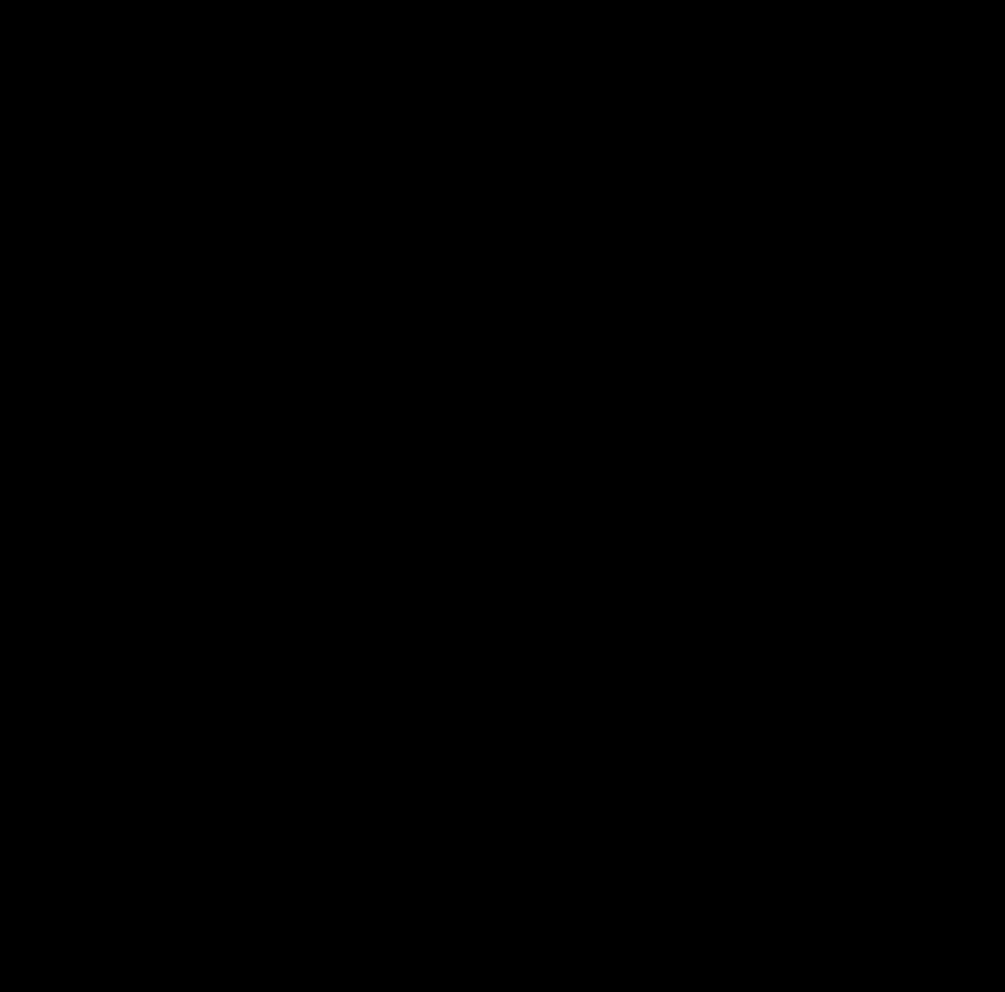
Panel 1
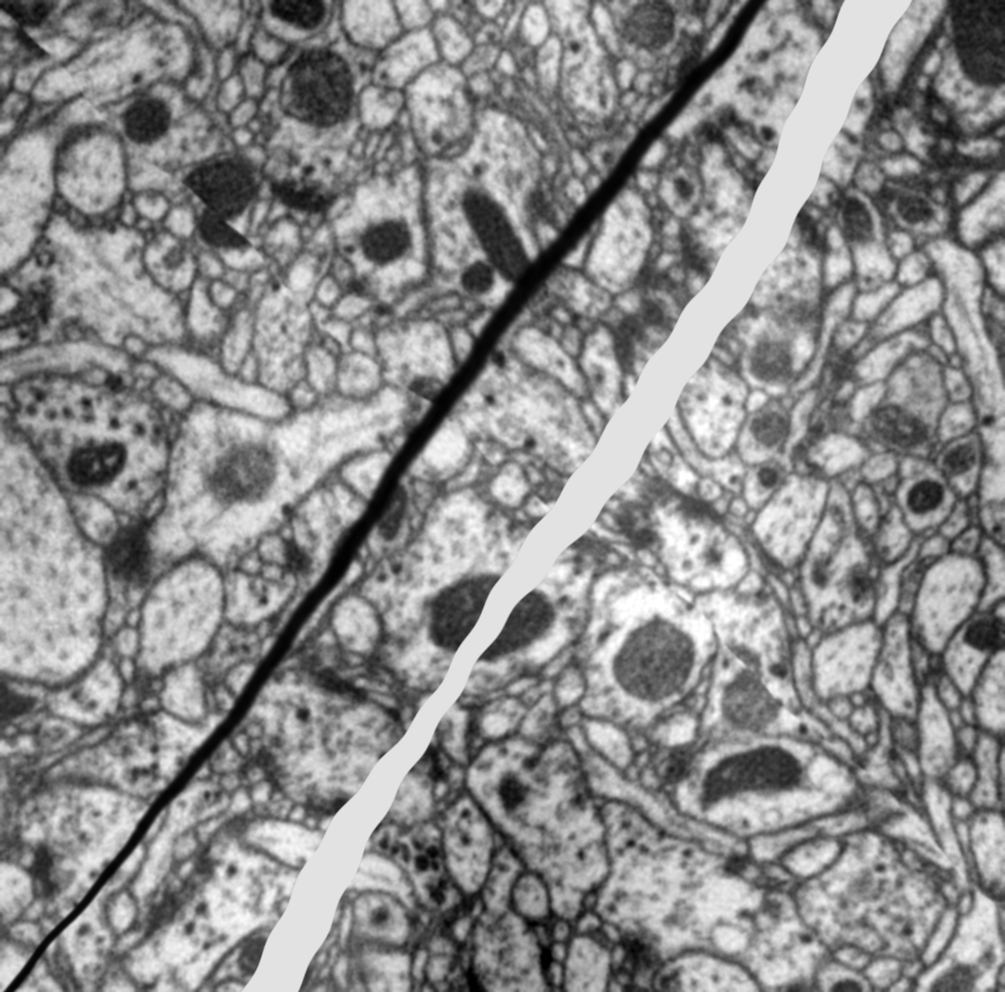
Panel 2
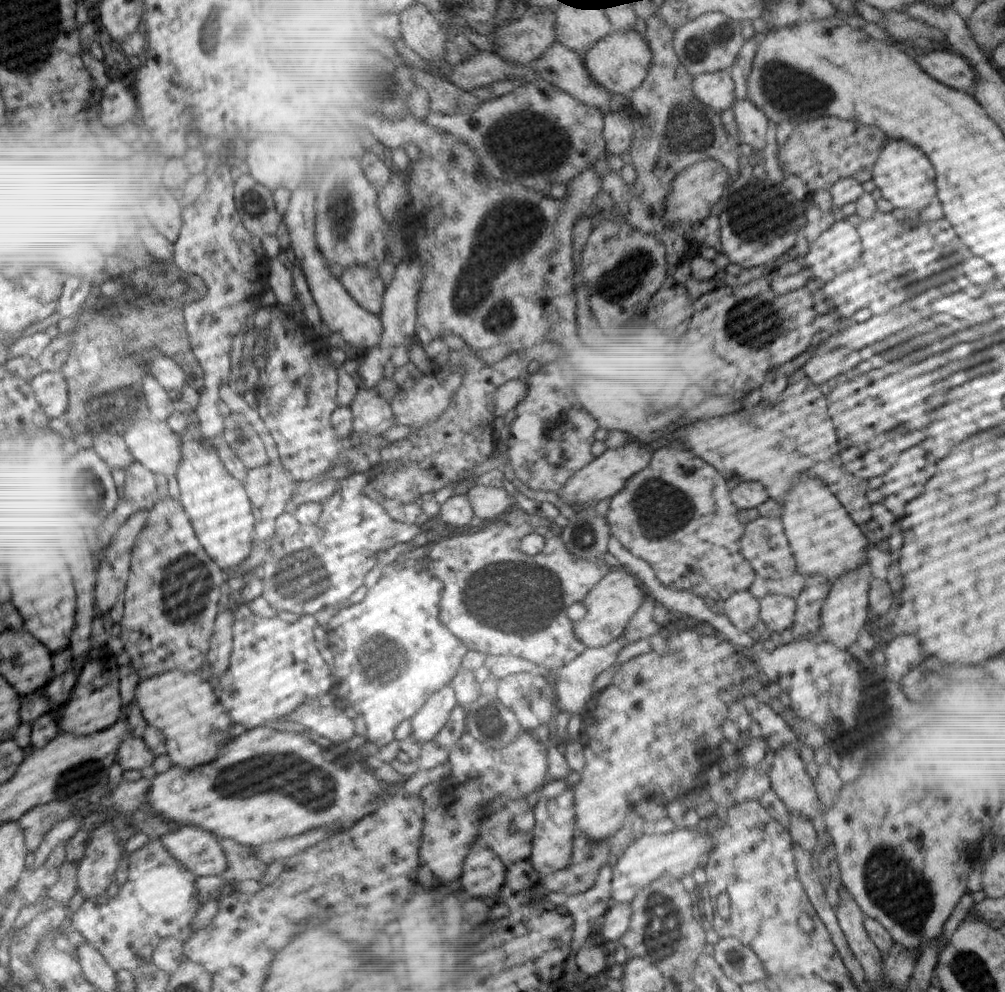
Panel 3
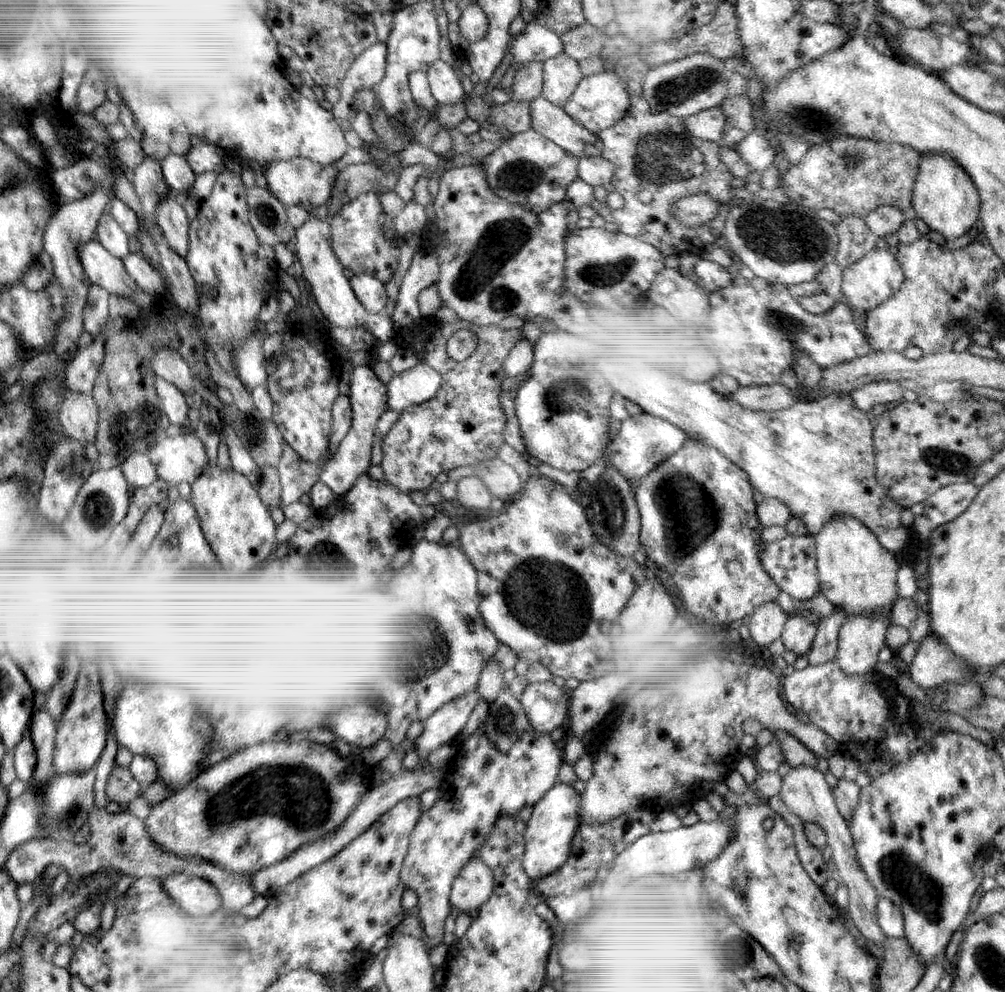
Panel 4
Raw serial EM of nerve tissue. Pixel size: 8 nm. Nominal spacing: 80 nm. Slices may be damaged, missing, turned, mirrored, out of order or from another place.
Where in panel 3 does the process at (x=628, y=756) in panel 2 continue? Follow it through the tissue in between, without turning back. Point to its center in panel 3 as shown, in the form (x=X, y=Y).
(x=432, y=715)

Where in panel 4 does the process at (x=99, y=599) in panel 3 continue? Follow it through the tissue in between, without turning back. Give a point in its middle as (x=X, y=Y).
(x=148, y=527)

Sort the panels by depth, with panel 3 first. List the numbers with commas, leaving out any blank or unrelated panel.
3, 4, 2

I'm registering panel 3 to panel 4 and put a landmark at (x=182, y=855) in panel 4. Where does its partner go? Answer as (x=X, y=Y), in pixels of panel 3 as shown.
(x=192, y=821)

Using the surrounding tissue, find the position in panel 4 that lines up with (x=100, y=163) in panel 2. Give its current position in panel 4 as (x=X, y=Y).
(x=937, y=171)

